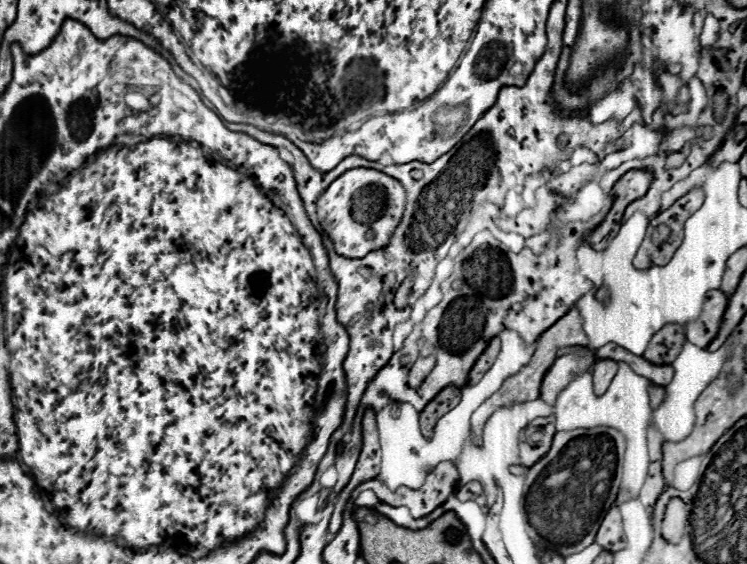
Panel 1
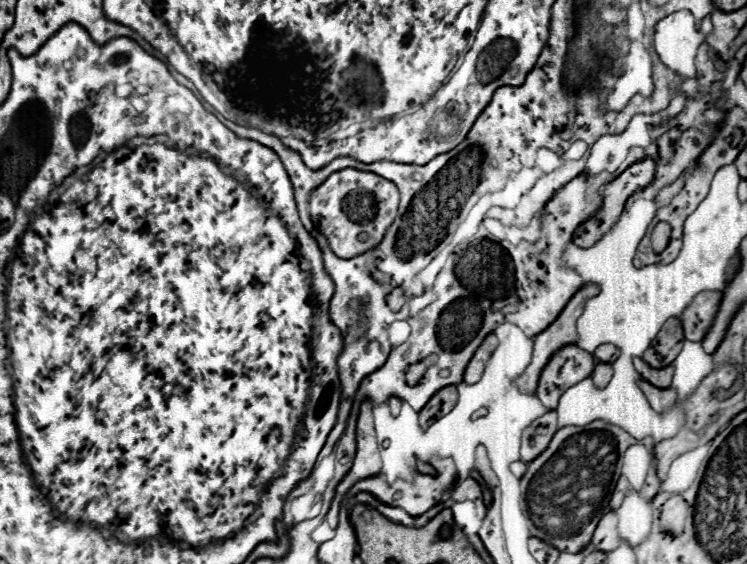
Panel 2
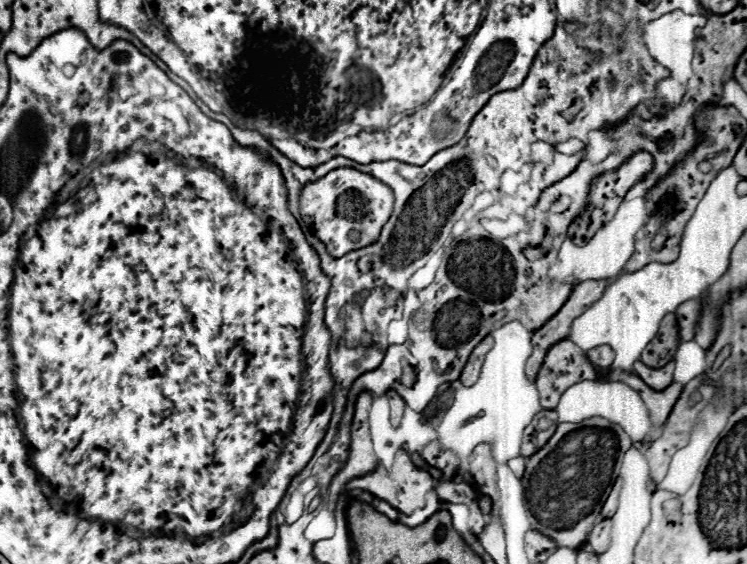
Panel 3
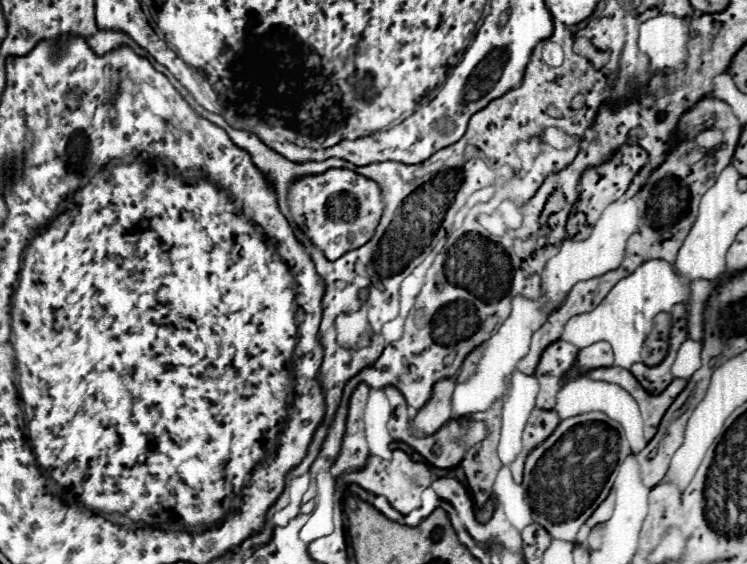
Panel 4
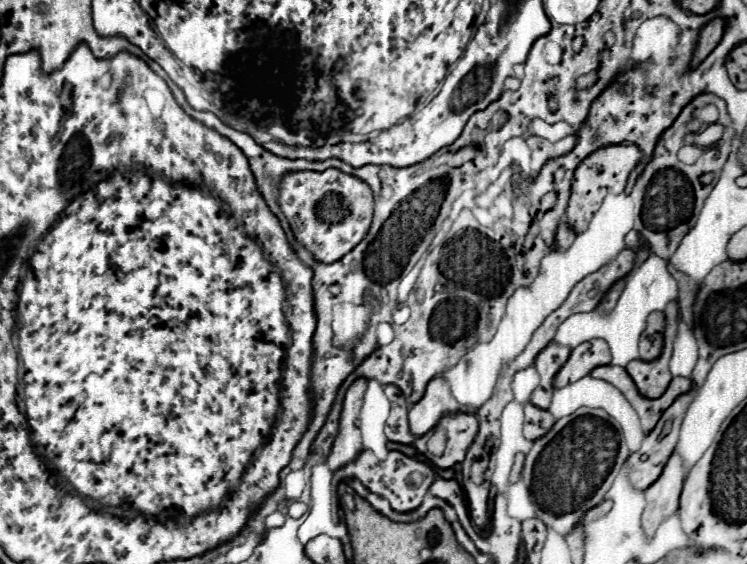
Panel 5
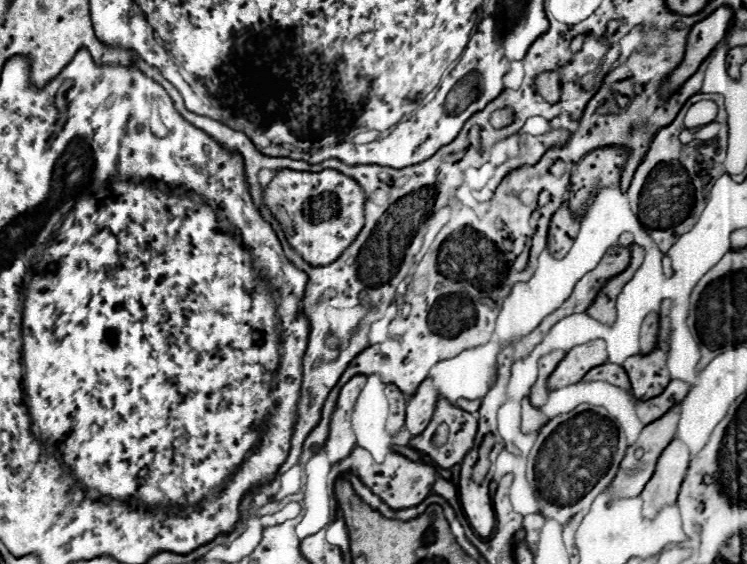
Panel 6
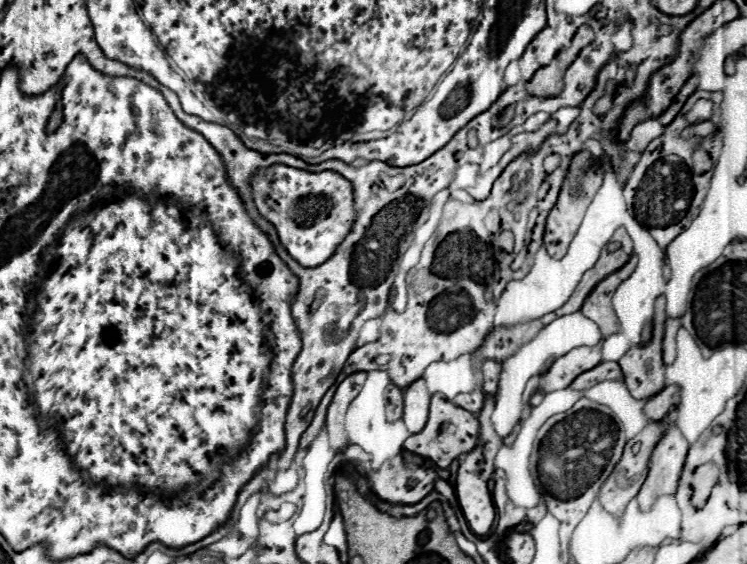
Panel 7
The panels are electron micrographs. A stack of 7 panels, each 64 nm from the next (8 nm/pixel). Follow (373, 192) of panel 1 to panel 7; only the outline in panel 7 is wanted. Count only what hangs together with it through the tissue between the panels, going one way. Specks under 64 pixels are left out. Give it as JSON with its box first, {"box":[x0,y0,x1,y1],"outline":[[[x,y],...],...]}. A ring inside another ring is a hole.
{"box":[252,164,356,268],"outline":[[[276,164],[266,170],[266,176],[256,172],[252,188],[258,212],[276,226],[280,242],[290,256],[308,268],[330,260],[356,222],[352,182],[332,170],[306,172]]]}

